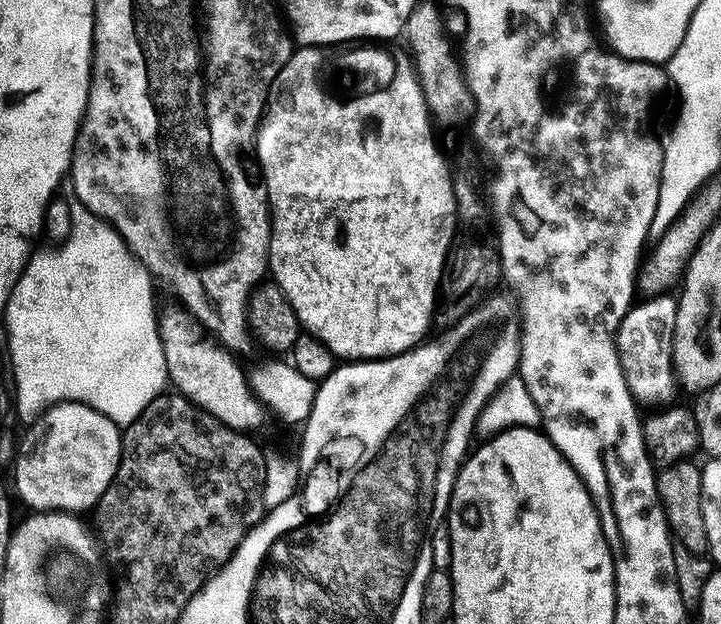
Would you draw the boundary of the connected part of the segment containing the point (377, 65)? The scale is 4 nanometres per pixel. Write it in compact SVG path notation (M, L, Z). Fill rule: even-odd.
M352 42L343 46L316 46L316 56L320 56L320 64L316 64L316 88L320 88L320 96L332 100L332 104L356 104L356 100L368 100L368 96L392 92L400 67L396 52L384 48L387 47L357 46Z

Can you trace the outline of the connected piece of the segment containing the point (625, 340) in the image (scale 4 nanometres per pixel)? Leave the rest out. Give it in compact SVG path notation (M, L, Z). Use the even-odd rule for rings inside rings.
M672 295L656 296L645 304L637 303L628 309L616 333L616 347L619 350L626 386L630 390L632 399L641 405L658 406L672 402L675 401L672 399L675 398L676 392L678 393L676 370L672 366L676 301L677 297Z

